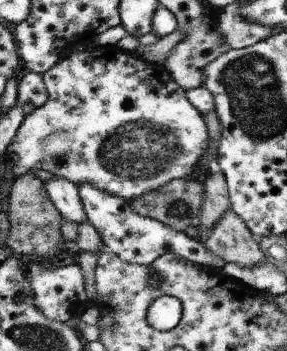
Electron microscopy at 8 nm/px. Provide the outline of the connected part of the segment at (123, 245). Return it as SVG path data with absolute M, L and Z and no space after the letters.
M90 183L78 186L87 217L97 230L100 242L104 244L105 250L118 256L124 262L148 266L163 254L172 252L182 260L189 261L194 265L204 267L223 267L225 265L221 258L214 256L204 246L202 240L188 236L188 232L177 231L174 227L170 228L158 219L142 216L129 205L129 201L126 199L112 196Z

